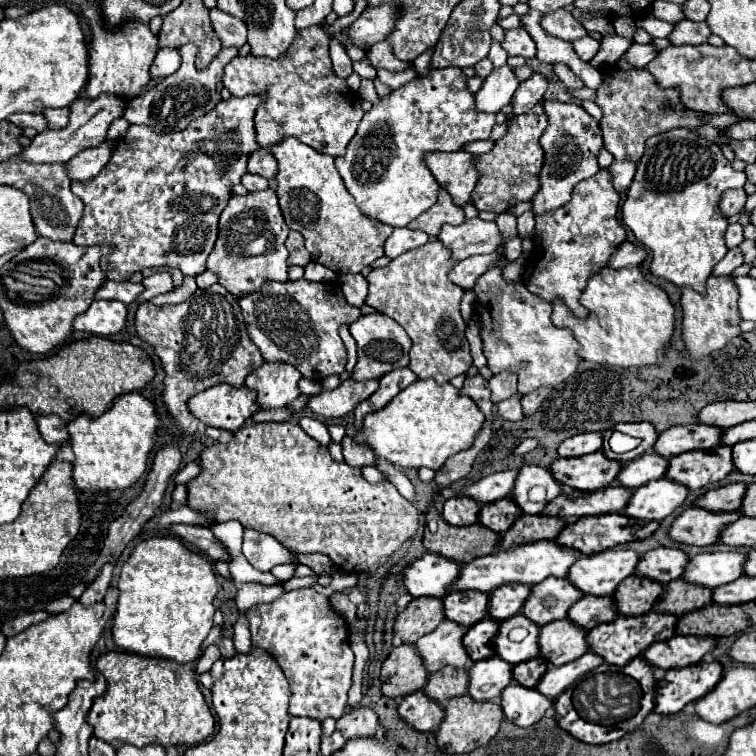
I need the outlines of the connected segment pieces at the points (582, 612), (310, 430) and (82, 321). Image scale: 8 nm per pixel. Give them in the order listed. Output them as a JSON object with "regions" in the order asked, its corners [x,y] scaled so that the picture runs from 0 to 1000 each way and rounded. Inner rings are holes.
{"regions":[[[[771,788],[769,794],[763,794],[753,810],[750,810],[750,820],[755,820],[758,825],[763,825],[771,833],[782,833],[792,825],[808,823],[816,817],[813,810],[813,799],[808,788]]],[[[398,553],[398,556],[396,556],[396,563],[398,563],[411,579],[417,579],[422,587],[427,587],[427,590],[435,587],[438,577],[435,577],[435,571],[433,571],[433,563],[430,563],[425,556],[419,556],[419,553]]],[[[126,397],[118,410],[99,423],[99,437],[110,437],[126,444],[157,442],[168,429],[168,405],[149,397]]]]}

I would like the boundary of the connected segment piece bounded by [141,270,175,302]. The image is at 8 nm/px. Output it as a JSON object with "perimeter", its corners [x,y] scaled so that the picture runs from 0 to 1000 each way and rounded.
{"perimeter":[[[208,360],[197,368],[189,368],[189,376],[192,376],[192,386],[187,389],[187,399],[194,399],[197,394],[208,392],[208,389],[218,389],[218,386],[226,386],[231,378],[229,378],[229,370],[226,370],[226,362],[224,360]]]}

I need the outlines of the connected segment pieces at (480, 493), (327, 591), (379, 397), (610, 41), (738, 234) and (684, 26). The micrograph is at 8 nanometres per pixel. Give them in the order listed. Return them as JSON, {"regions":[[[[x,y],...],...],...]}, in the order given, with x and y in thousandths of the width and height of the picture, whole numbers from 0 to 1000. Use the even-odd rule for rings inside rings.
{"regions":[[[[684,622],[655,624],[655,627],[647,627],[647,630],[636,632],[634,638],[623,640],[620,646],[615,646],[615,648],[610,648],[610,651],[602,651],[602,648],[597,648],[597,646],[586,646],[586,648],[583,648],[583,656],[586,656],[589,661],[602,659],[602,656],[618,656],[618,659],[626,659],[626,661],[634,664],[634,667],[657,664],[657,661],[668,659],[668,656],[676,651],[681,630],[684,630]]],[[[447,757],[439,761],[439,769],[435,775],[427,776],[418,771],[413,776],[423,786],[437,790],[442,783],[451,783],[455,779],[470,775],[471,772],[471,759],[464,759],[460,757]]],[[[525,487],[520,492],[515,492],[515,497],[509,495],[504,500],[504,508],[501,508],[501,516],[483,532],[478,532],[472,540],[470,540],[470,566],[475,569],[478,566],[478,556],[483,548],[488,545],[496,545],[496,542],[504,542],[509,534],[515,534],[530,516],[536,516],[541,508],[546,508],[552,503],[552,497],[541,489],[541,487]]],[[[806,45],[806,48],[798,48],[795,53],[795,66],[790,69],[790,74],[782,79],[782,85],[787,90],[795,90],[795,87],[811,87],[821,74],[824,69],[832,63],[832,53],[819,48],[819,45]]],[[[975,294],[975,296],[964,296],[962,299],[962,307],[959,307],[959,323],[962,328],[972,328],[983,320],[983,299]]],[[[901,26],[890,40],[890,48],[885,50],[890,58],[901,61],[901,58],[933,58],[938,48],[940,48],[940,37],[935,34],[935,29]]]]}

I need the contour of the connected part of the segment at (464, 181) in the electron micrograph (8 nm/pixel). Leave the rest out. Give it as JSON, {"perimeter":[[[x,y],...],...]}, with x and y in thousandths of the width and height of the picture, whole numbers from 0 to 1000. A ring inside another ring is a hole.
{"perimeter":[[[578,201],[565,204],[562,217],[573,228],[575,238],[589,249],[604,272],[623,267],[623,254],[628,251],[636,230],[628,222],[626,204],[620,201]]]}

